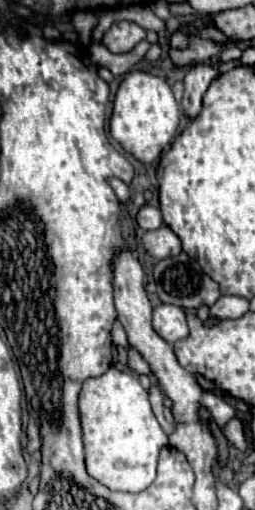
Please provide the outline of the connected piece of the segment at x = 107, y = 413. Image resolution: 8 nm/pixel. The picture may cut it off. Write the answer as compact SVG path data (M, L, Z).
M109 367L109 371L101 377L85 379L79 395L79 417L81 417L83 443L85 443L85 467L93 479L109 487L111 491L143 491L155 481L157 457L159 451L165 445L169 445L169 437L151 409L149 395L141 387L139 375L123 373L115 367Z

